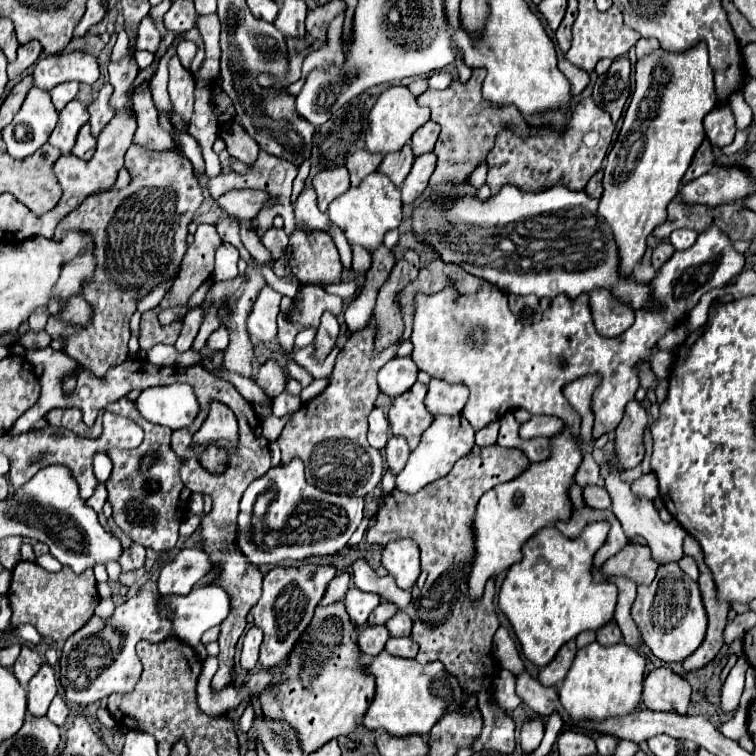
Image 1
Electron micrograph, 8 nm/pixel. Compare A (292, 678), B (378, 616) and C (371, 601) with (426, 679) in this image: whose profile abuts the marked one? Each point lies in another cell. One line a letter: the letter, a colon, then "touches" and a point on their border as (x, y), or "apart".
A: touches (373, 695)
B: apart
C: apart

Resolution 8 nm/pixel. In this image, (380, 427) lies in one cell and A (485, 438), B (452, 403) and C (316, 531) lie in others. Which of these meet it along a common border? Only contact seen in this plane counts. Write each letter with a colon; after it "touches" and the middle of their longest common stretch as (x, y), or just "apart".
A: apart
B: apart
C: apart

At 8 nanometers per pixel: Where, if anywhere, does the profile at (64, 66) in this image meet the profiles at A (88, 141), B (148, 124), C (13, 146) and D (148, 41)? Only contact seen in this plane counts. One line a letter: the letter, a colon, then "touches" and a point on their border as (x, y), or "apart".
A: apart
B: apart
C: touches (41, 88)
D: apart

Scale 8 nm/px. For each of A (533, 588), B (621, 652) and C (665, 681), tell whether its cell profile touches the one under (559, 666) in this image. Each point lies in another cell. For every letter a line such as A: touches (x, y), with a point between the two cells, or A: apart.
A: touches (555, 654)
B: touches (569, 669)
C: apart

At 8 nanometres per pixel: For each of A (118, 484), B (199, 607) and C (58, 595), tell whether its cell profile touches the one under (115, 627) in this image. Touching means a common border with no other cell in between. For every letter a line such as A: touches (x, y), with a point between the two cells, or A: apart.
A: apart
B: touches (163, 617)
C: touches (80, 628)

